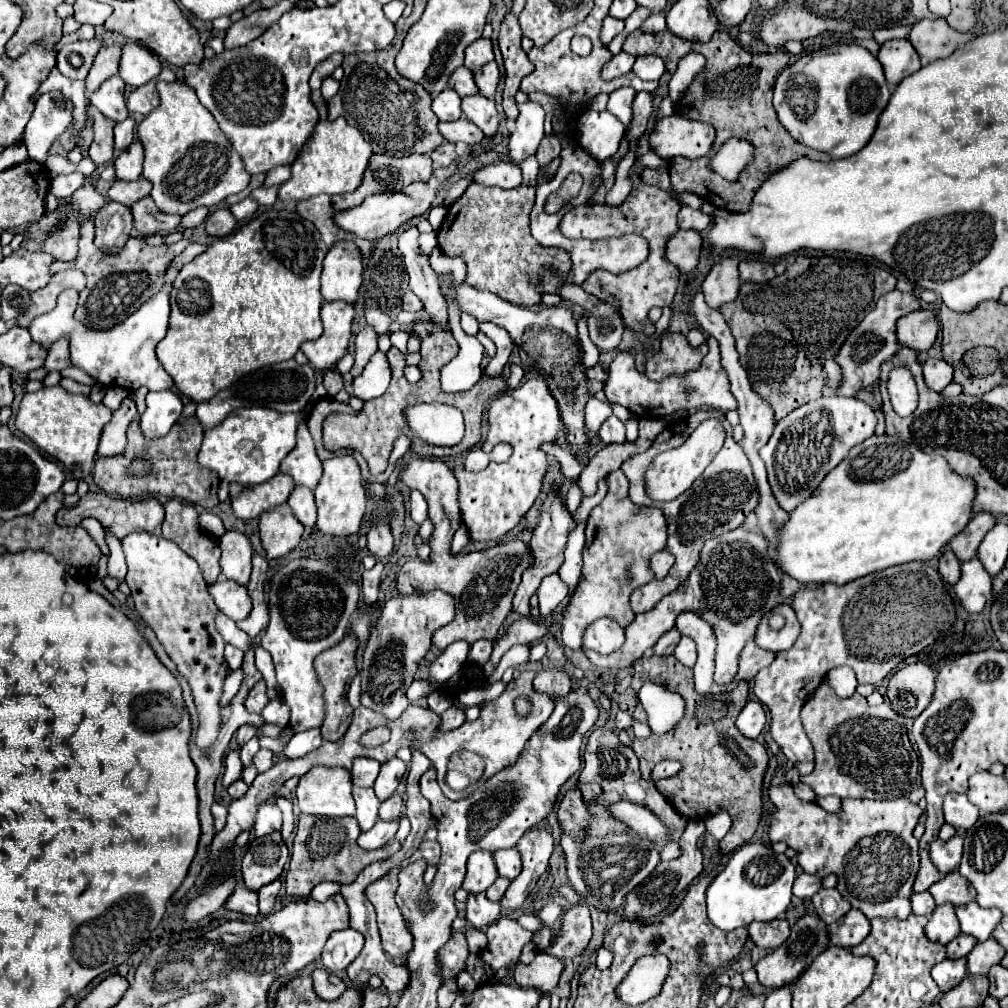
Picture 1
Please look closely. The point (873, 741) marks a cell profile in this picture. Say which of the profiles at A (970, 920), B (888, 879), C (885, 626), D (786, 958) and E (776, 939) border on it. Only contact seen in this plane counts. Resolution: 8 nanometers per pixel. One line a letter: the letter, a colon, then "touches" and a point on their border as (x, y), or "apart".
A: apart
B: touches (875, 799)
C: touches (803, 725)
D: apart
E: apart

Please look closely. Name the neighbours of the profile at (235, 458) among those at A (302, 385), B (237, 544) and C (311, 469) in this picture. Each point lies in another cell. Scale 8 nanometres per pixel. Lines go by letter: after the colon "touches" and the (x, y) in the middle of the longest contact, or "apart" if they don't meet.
A: touches (254, 406)
B: apart
C: touches (294, 446)

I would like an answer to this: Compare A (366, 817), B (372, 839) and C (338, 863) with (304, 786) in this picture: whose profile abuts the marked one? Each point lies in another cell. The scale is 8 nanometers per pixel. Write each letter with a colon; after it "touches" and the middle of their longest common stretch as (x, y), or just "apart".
A: touches (353, 800)
B: apart
C: touches (327, 816)

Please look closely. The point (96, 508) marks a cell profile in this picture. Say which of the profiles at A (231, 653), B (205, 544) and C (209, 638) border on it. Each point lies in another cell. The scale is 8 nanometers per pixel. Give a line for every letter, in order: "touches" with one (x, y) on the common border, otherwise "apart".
A: apart
B: touches (163, 519)
C: touches (140, 531)

